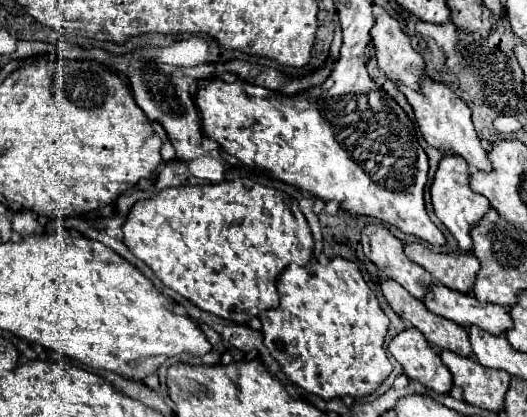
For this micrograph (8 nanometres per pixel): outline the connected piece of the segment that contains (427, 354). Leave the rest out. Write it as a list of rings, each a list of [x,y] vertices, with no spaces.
[[[405,329],[399,333],[389,343],[389,351],[401,363],[403,373],[409,379],[419,381],[435,393],[451,391],[453,383],[449,369],[441,363],[439,355],[429,347],[427,339],[421,337],[417,329]]]

